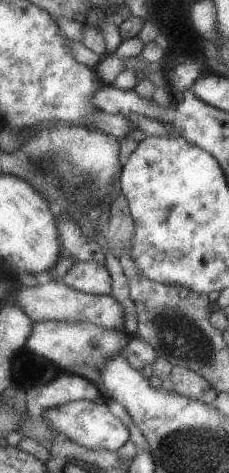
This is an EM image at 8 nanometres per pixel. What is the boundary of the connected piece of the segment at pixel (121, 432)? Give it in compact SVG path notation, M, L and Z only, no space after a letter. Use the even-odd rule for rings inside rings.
M74 400L58 407L44 409L42 419L60 435L91 450L118 450L128 441L129 431L120 418L112 414L108 403Z

